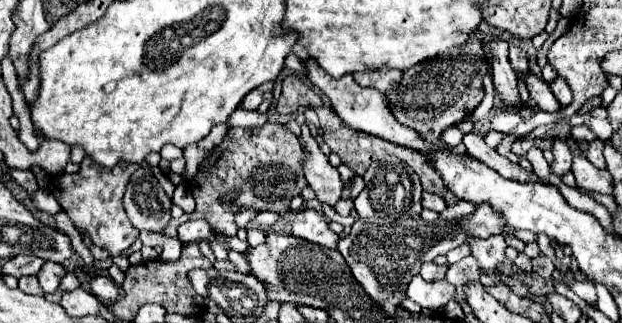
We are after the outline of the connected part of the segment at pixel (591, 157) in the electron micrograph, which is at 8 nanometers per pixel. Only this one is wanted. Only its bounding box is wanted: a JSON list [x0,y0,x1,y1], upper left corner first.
[588,139,606,169]

